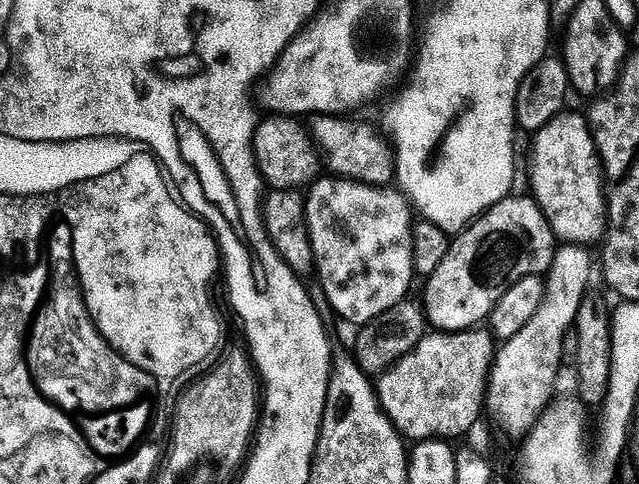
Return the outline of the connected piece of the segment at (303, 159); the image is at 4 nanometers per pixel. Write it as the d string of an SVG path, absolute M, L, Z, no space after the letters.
M272 114L269 120L255 125L252 154L256 158L256 165L260 167L265 185L277 192L307 189L316 183L322 172L322 153L313 139L309 125L291 114Z

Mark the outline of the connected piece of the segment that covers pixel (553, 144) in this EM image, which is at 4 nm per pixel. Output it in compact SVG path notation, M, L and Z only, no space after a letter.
M571 110L555 116L543 130L535 133L532 144L532 192L537 204L548 219L557 241L565 245L592 246L592 243L603 241L609 227L608 206L606 203L606 177L602 167L600 151L596 149L596 139L592 137L592 126Z

